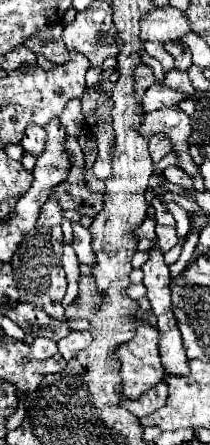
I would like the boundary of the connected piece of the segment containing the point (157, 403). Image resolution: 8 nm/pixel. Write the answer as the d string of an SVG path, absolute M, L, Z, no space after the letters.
M161 380L157 386L153 386L147 394L139 396L137 400L121 400L121 406L127 408L131 414L141 418L141 416L147 416L147 414L163 408L167 402L167 396L169 396L167 382Z

